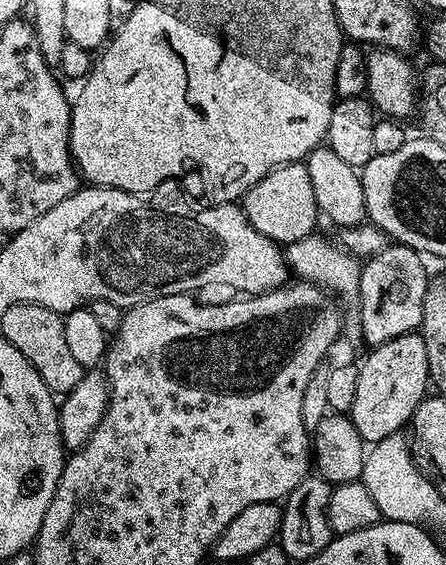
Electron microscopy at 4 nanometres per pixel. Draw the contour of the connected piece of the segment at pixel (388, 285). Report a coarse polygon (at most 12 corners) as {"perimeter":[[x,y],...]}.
{"perimeter":[[399,244],[360,268],[360,338],[420,330],[430,273]]}

